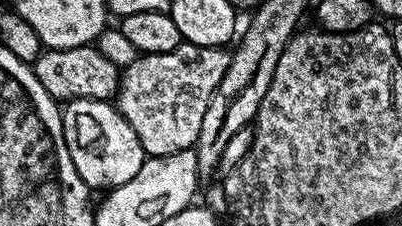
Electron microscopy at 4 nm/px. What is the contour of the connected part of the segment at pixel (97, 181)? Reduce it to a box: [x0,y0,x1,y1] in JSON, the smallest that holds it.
[61,99,145,189]

